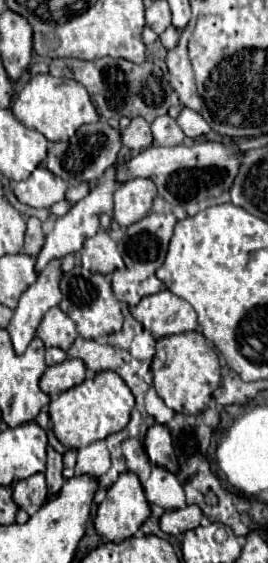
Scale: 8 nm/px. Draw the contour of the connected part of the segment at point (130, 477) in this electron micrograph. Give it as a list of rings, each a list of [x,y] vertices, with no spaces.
[[[123,472],[119,476],[119,480],[107,490],[105,500],[97,508],[95,530],[99,532],[99,536],[103,536],[111,542],[123,542],[125,538],[131,538],[141,528],[141,524],[149,518],[149,514],[151,514],[151,508],[149,508],[145,494],[143,494],[143,488],[141,488],[137,474]]]

